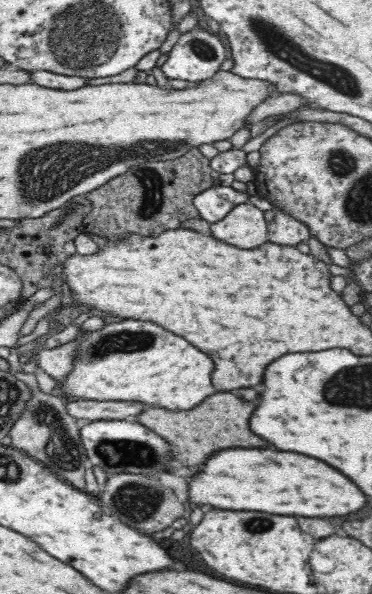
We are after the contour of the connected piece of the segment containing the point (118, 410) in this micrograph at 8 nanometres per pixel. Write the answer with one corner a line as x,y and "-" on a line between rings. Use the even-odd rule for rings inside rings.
78,399
66,404
66,411
76,419
126,420
138,415
148,406
136,401
96,401

